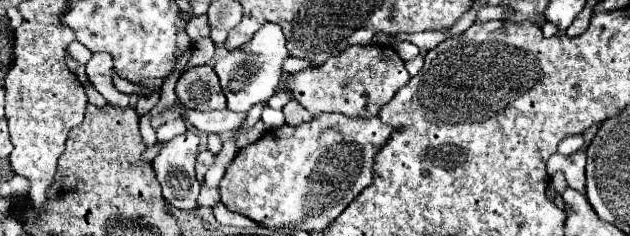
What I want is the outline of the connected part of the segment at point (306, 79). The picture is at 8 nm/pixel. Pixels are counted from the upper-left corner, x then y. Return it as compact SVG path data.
M368 45L368 47L348 47L334 59L328 59L322 67L310 67L292 73L284 79L282 87L292 93L292 97L312 113L342 113L346 117L374 117L380 107L384 107L400 87L410 81L404 61L388 45Z

